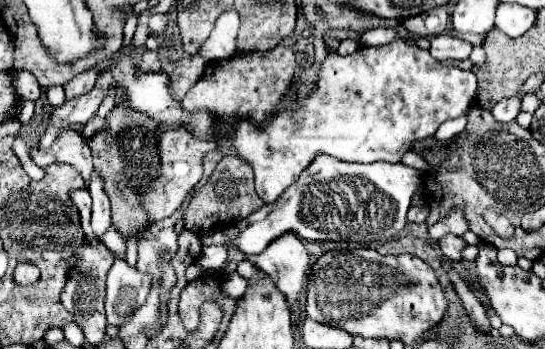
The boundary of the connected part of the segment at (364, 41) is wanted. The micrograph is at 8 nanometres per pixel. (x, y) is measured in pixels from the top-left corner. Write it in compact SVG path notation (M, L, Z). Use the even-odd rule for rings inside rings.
M369 29L369 31L365 31L363 35L361 35L361 39L359 39L359 43L361 45L385 45L385 43L391 43L395 37L397 37L399 33L397 31L393 31L393 29Z

